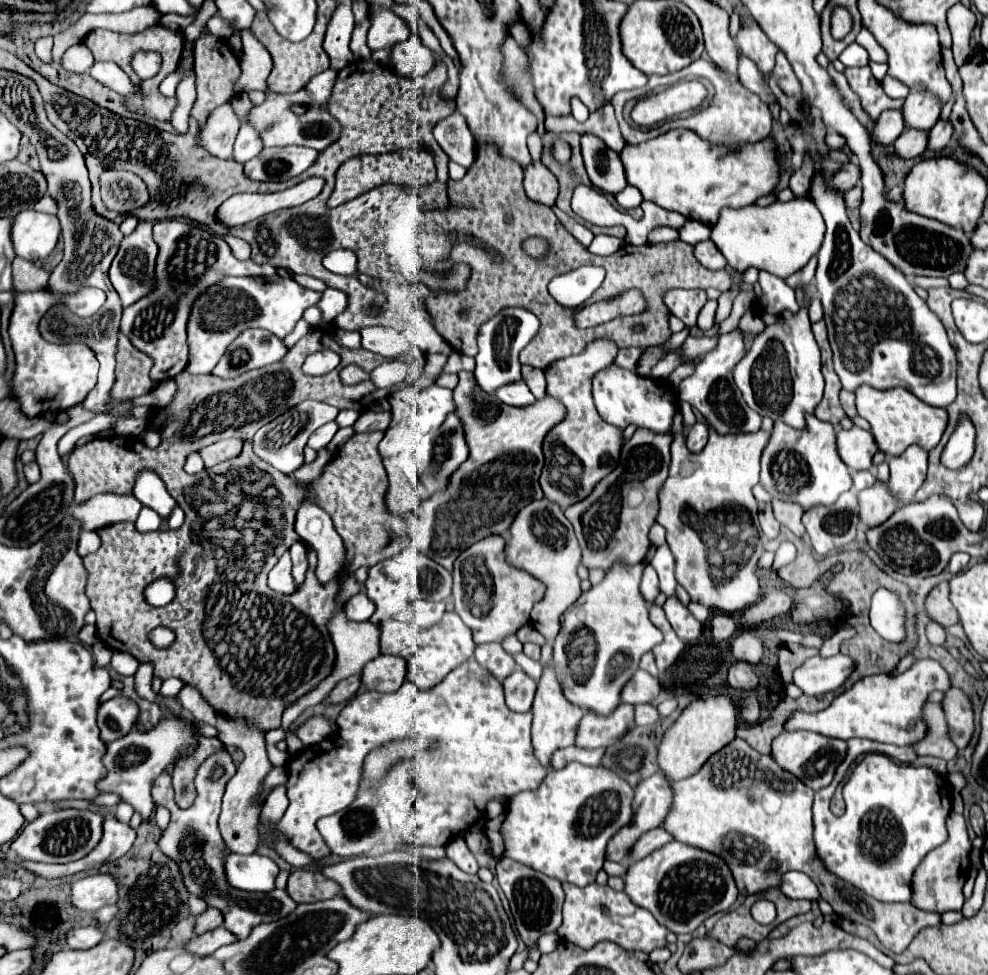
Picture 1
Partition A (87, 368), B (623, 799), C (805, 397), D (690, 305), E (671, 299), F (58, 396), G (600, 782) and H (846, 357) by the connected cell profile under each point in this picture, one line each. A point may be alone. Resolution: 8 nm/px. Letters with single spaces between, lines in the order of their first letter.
A F
B G
C
D E
H

